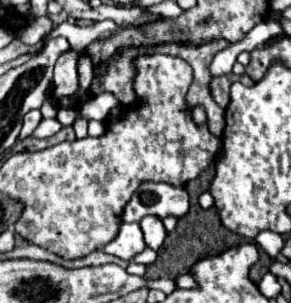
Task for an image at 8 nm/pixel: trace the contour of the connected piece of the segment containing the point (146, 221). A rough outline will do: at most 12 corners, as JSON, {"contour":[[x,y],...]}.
{"contour":[[155,215],[143,217],[139,225],[147,247],[157,251],[167,231]]}

